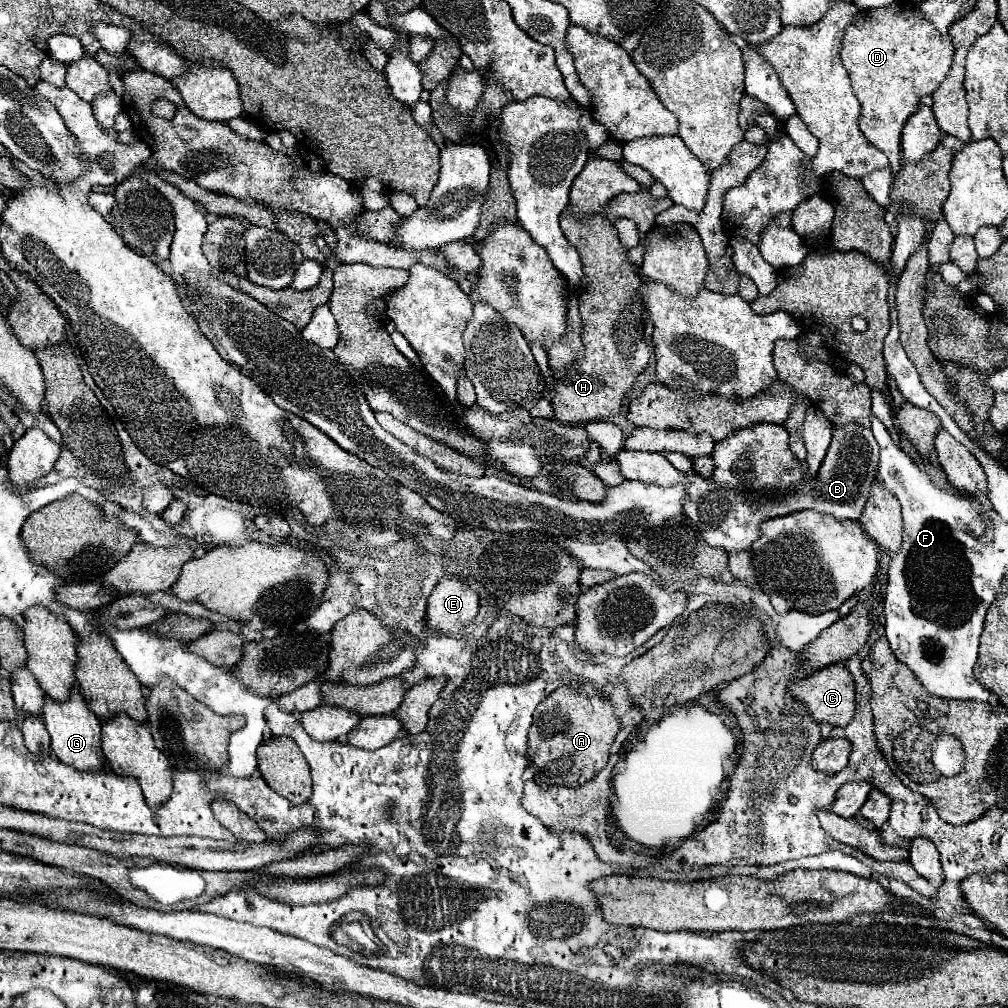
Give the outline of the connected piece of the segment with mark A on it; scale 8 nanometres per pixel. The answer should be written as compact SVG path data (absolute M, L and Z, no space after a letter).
M590 684L584 688L556 688L534 710L534 722L528 732L528 756L536 768L534 780L540 788L572 786L578 788L592 780L608 762L608 750L620 730L612 704Z

